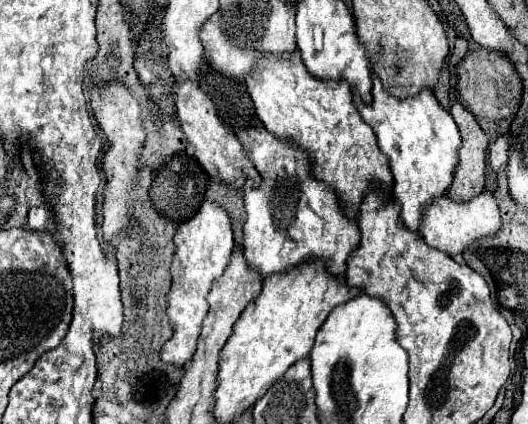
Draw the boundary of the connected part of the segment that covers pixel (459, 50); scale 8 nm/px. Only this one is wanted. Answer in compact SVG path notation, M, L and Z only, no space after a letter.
M456 38L454 50L452 50L452 56L450 56L450 62L448 62L448 66L450 66L450 70L452 70L452 72L454 72L454 68L458 66L458 62L466 56L466 50L468 50L466 40L464 40L464 38Z

